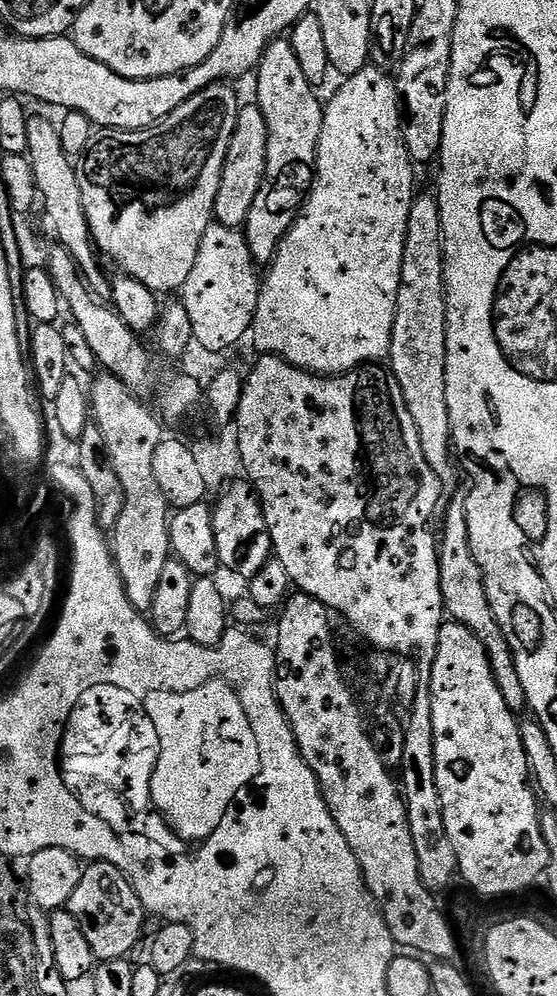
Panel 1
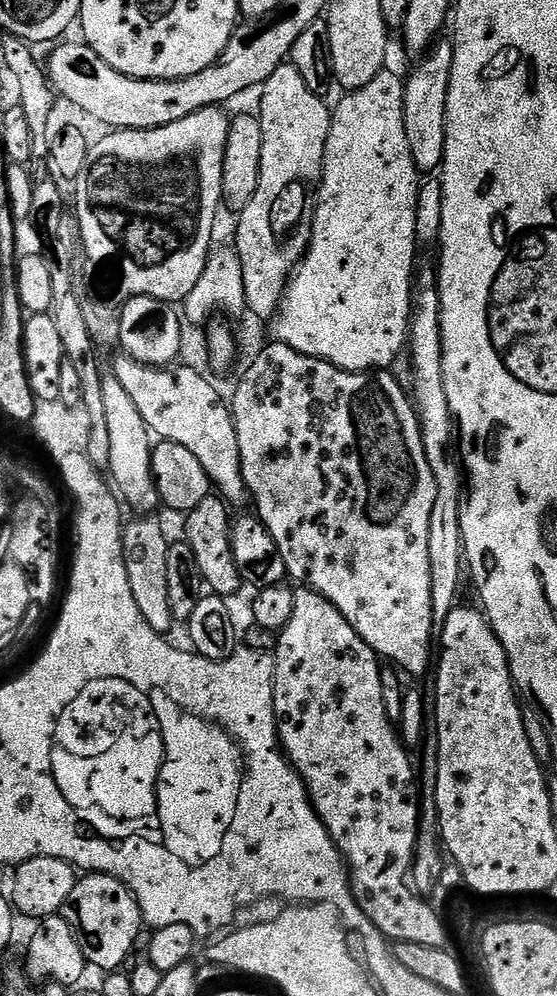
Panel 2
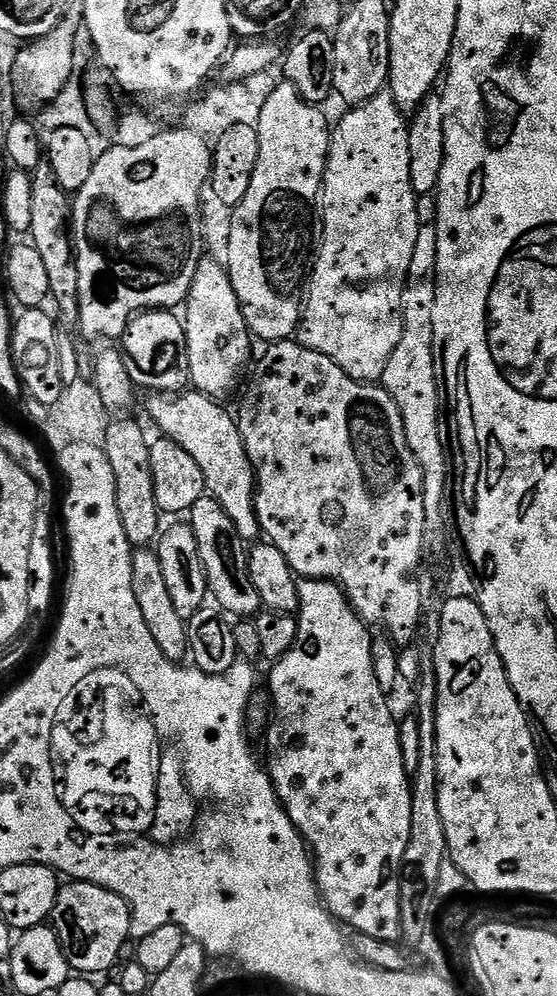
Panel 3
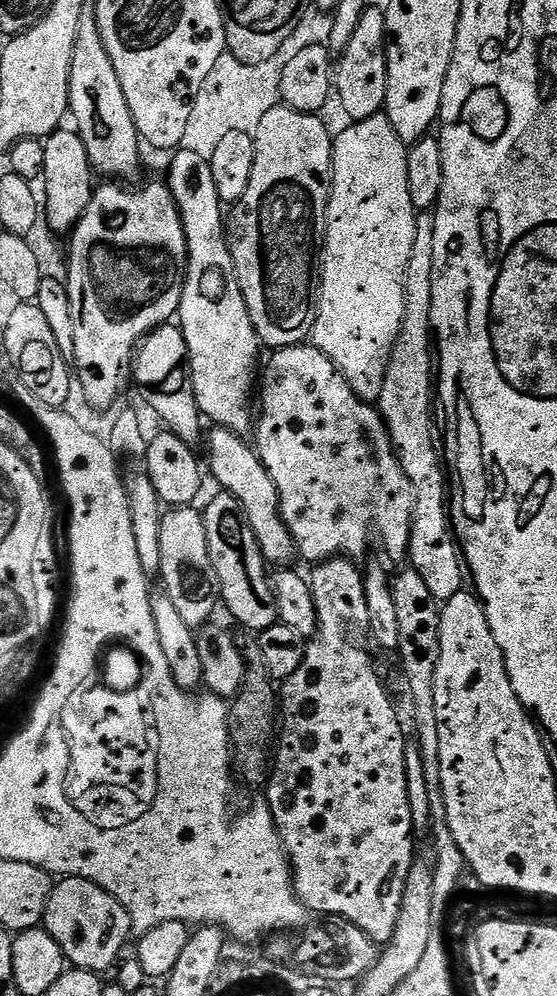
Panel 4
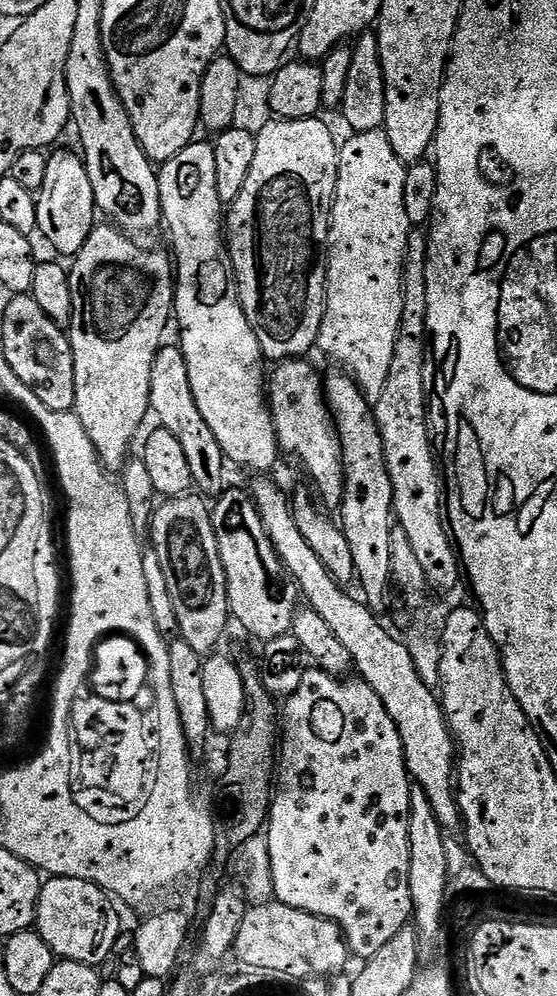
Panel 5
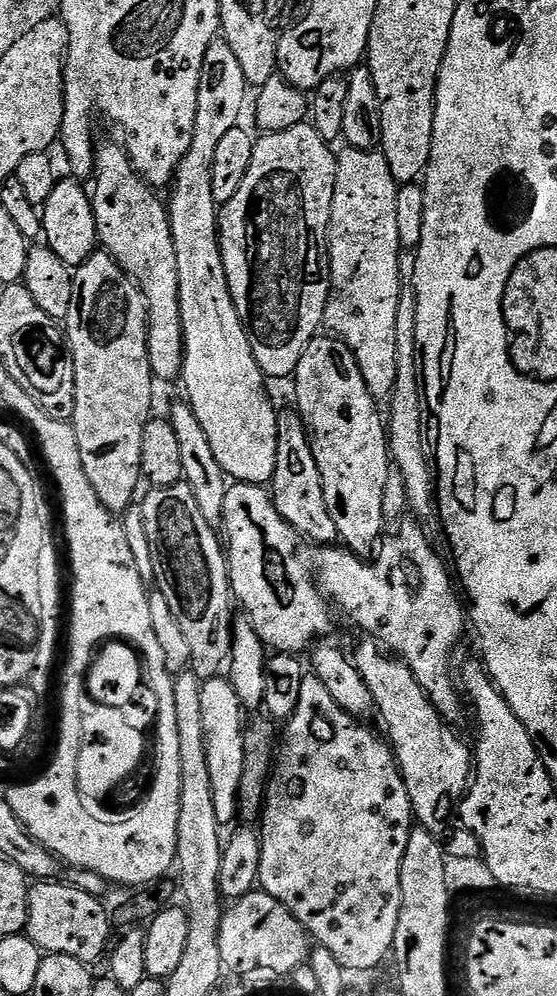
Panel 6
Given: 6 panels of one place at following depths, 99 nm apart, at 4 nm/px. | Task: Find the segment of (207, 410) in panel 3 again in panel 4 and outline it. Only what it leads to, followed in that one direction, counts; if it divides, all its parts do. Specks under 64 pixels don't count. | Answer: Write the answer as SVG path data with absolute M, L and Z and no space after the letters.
M219 426L213 427L207 433L206 444L208 440L208 460L206 456L206 468L212 476L221 485L223 491L229 492L230 495L236 497L236 501L242 506L244 516L250 522L250 530L254 530L254 538L258 538L258 546L262 550L265 561L272 566L288 566L293 562L292 559L297 559L296 543L292 540L290 530L286 526L286 522L280 513L280 499L278 498L278 490L274 486L274 478L270 478L270 474L266 470L266 466L260 461L256 455L256 449L251 443L248 444L237 433L222 428Z

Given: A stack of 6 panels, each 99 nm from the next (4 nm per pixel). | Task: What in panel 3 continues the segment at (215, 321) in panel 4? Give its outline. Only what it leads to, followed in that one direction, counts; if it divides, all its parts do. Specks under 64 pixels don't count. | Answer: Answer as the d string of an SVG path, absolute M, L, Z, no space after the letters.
M208 259L200 261L182 312L188 343L188 374L191 387L195 391L213 398L224 398L227 392L235 390L236 383L248 364L254 337L242 314L238 294L234 294L227 267L221 261L219 264L216 260Z

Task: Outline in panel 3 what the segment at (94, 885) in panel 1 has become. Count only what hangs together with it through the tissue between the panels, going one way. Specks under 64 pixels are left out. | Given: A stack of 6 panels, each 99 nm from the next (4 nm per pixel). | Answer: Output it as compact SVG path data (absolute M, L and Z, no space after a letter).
M68 882L63 885L56 899L56 905L50 917L51 927L55 928L56 936L64 947L68 956L68 966L76 974L92 974L88 972L108 972L112 967L117 967L116 959L124 948L124 943L129 943L132 935L132 911L130 906L118 894L106 890L102 886L94 886L90 882Z

